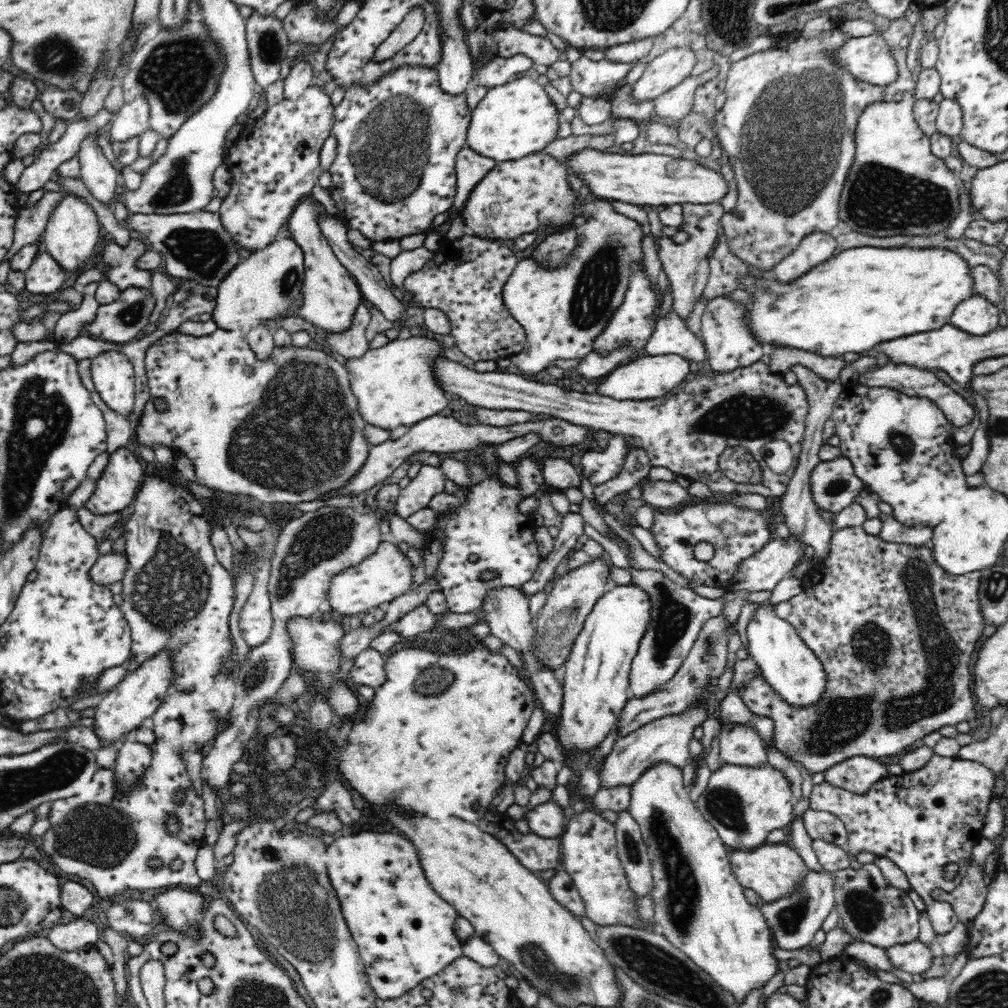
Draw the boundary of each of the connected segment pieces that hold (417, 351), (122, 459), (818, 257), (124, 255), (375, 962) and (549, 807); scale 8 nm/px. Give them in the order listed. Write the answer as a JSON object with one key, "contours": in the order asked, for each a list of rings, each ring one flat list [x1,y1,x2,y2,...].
{"contours":[[[427,333,405,340,394,339,380,348,368,349,358,358,345,360,342,365,348,371,350,391,356,397,358,416,364,423,392,432,398,426,409,428,444,410,449,399,438,389,430,367,432,358,442,357,442,350,433,335]],[[126,447,115,450,109,454,93,492,82,507,94,515,120,513,134,500,145,476,146,471,130,450]],[[816,232,806,236,790,256,784,257,774,266,774,279,780,284,790,284,804,272,832,258,836,254,836,240,832,234]],[[143,238,140,240,130,240,130,242,125,246,125,247,118,247,118,244,116,243,109,243,106,245,105,249,103,250,103,254,100,257,101,263,97,263,96,266,101,265,102,263,109,264,109,271,106,274,106,278,110,281,113,282,120,290,121,292,126,292,130,287,138,287,140,289,144,289,145,292,150,292,150,285,152,282,151,276,150,276,150,271,146,270,138,270,136,266,134,265,134,262,144,254,144,252,149,249,149,244,144,241]],[[363,831,360,833,352,833,348,836,338,835,336,840,326,847,325,863,326,870,328,871,328,879,330,879,330,883,332,883,334,891,336,891,338,901,340,901,340,910,344,921,346,925,348,925,348,931,350,931,352,939,356,941,358,952,365,964,365,971,367,972,369,983,380,998,398,998,402,996,405,992,412,990,418,983,421,983,422,980,438,974,447,964,453,963,454,960,463,955,462,942,455,933,455,923,459,916,457,910,431,887,431,882,427,879,422,868,417,848,410,840,402,838,400,833,392,834,390,832]],[[552,801,526,810,526,812,524,812,522,817,518,820,521,819,524,819,527,822,529,832,532,832,541,837,560,838,562,832,565,831,564,812,562,809,560,809,560,807,556,807,556,803,552,803]]]}

